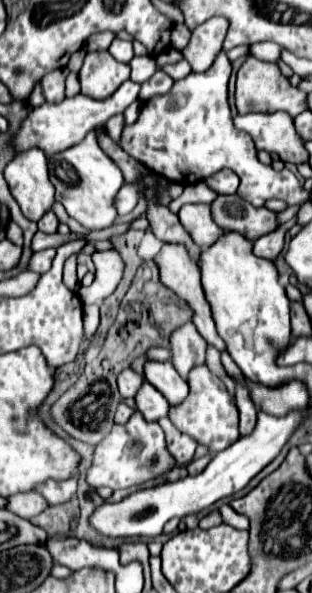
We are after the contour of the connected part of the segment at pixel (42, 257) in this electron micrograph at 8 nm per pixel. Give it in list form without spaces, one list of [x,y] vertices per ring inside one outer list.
[[[49,248],[45,251],[34,252],[32,256],[30,256],[30,262],[28,262],[28,270],[32,270],[32,272],[36,272],[36,274],[44,274],[48,268],[50,268],[50,264],[52,264],[52,260],[56,256],[56,249]]]

